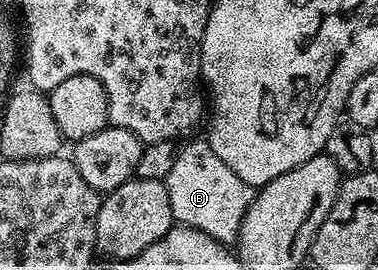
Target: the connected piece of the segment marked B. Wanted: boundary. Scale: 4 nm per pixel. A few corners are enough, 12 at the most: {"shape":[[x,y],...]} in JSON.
{"shape":[[206,140],[166,178],[176,223],[239,237],[253,188]]}

